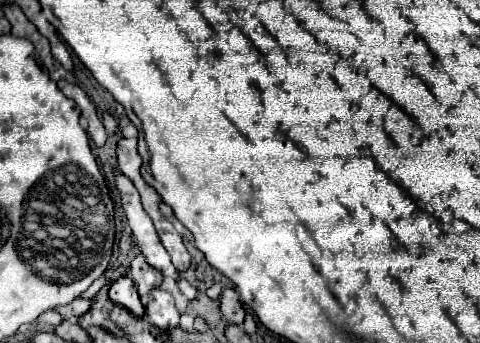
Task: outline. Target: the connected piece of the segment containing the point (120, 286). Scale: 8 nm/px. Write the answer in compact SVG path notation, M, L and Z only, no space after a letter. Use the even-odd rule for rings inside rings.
M121 276L119 280L115 280L113 284L111 284L111 288L109 288L109 298L115 302L115 304L119 304L119 306L123 306L125 310L129 310L133 316L137 316L137 318L141 318L143 314L145 314L145 310L143 310L143 304L141 304L141 300L139 300L139 294L137 294L137 290L135 290L135 286L133 286L133 280L129 280L127 276Z

